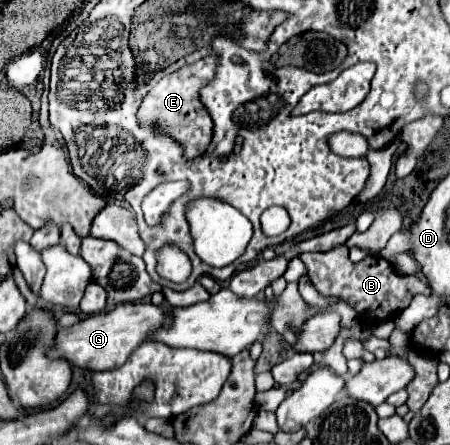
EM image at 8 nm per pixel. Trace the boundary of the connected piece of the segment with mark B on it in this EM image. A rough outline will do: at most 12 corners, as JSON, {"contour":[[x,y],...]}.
{"contour":[[346,245],[302,253],[314,287],[364,317],[390,299],[430,293],[379,255],[352,263]]}

